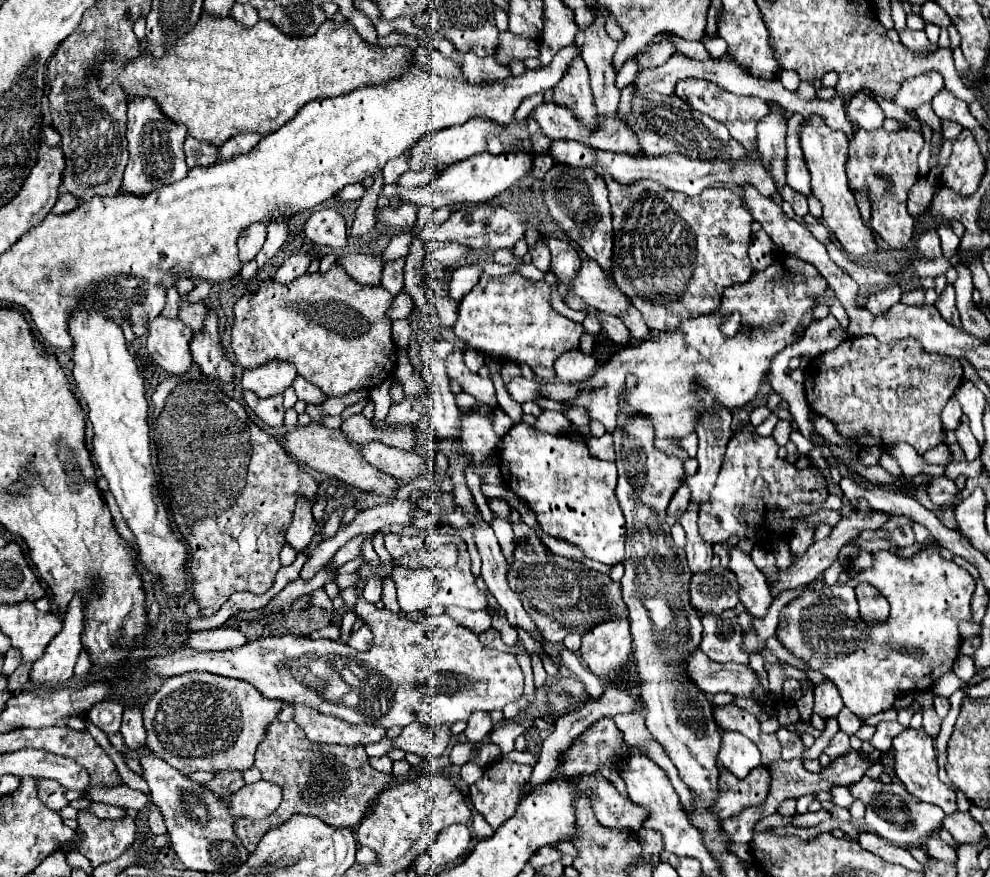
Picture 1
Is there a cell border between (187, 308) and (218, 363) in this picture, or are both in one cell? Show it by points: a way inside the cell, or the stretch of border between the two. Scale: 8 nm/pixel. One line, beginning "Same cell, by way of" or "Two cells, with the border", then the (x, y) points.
Two cells, with the border (193, 332), (202, 332), (204, 330), (205, 318), (209, 309)

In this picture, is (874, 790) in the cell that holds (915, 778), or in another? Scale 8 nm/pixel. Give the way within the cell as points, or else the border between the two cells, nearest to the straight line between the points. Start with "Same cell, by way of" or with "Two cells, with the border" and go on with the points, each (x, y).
Two cells, with the border (896, 780), (902, 782), (906, 786), (908, 793), (917, 800), (937, 805), (940, 809), (944, 810), (945, 814)

